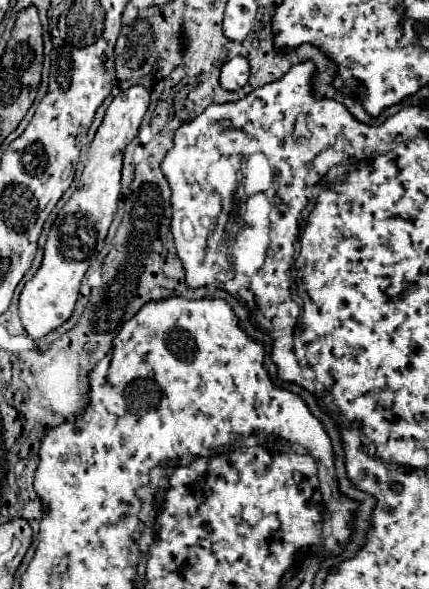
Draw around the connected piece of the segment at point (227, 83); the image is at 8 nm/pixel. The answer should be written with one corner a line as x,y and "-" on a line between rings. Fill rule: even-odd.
236,56
232,60
228,60
224,66
222,66
222,72
220,72
220,86
224,90
240,90
242,86
246,86
248,82
248,76
250,76
250,66
248,66
248,60
244,56

